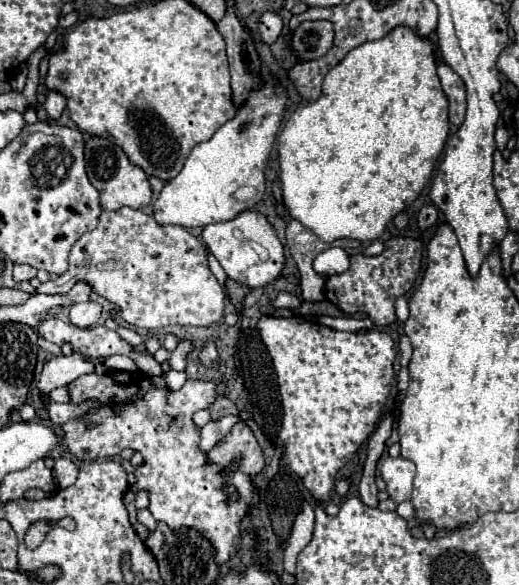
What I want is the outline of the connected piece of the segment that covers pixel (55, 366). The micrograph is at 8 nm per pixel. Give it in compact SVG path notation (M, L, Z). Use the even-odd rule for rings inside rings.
M81 354L53 356L53 358L45 364L37 386L39 386L41 394L47 394L47 392L51 392L53 388L71 384L75 378L79 378L79 376L83 376L83 374L95 372L95 364L99 364L99 360L95 360L95 358L85 360L85 356L81 356Z

